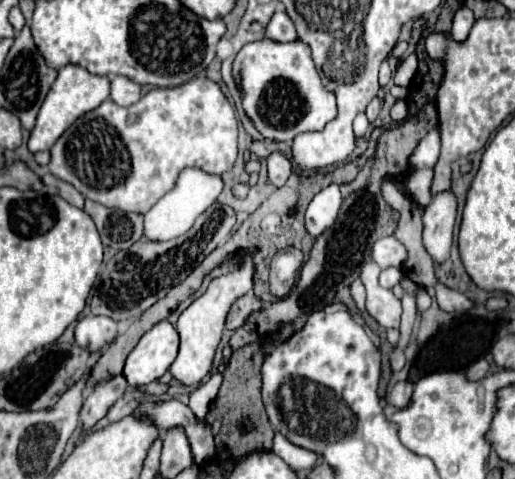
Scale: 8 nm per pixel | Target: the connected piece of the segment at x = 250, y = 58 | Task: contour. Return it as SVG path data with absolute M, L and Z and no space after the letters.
M262 38L246 44L234 60L232 74L236 76L242 92L242 108L246 116L266 140L292 142L300 132L322 130L326 122L336 116L334 94L324 90L310 56L310 48L300 40L280 44Z

